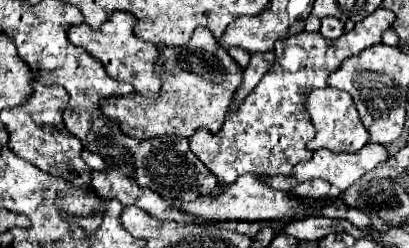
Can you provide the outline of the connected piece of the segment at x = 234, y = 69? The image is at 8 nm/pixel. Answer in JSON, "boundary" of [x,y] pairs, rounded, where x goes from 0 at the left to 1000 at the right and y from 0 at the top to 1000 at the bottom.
{"boundary":[[[489,109],[450,190],[391,190],[396,270],[386,310],[401,327],[391,391],[313,383],[274,391],[249,415],[259,472],[293,488],[298,528],[328,560],[367,560],[391,544],[469,552],[484,520],[533,536],[543,520],[557,431],[572,407],[577,359],[592,343],[592,270],[557,222],[557,206],[528,173],[523,141]]]}

